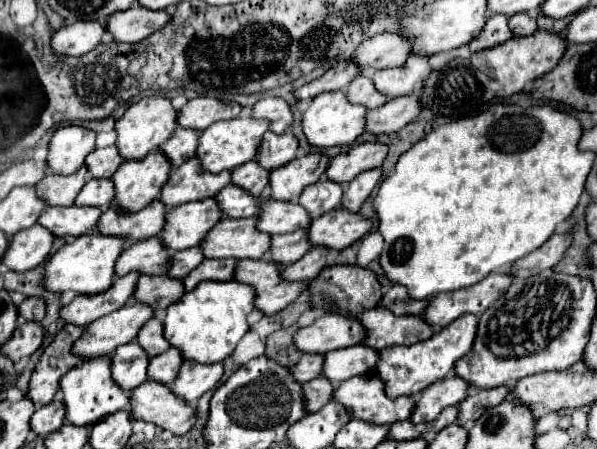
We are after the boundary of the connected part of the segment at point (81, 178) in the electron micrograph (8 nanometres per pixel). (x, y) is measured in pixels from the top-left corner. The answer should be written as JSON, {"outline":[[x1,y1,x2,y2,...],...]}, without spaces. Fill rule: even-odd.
{"outline":[[82,166,76,174,72,176,62,176,62,174,46,174,46,178,42,178,42,182,36,184,38,196,46,200,46,204,50,206,70,206,74,204,78,190,82,190,82,186,86,184,88,178,88,168]]}

